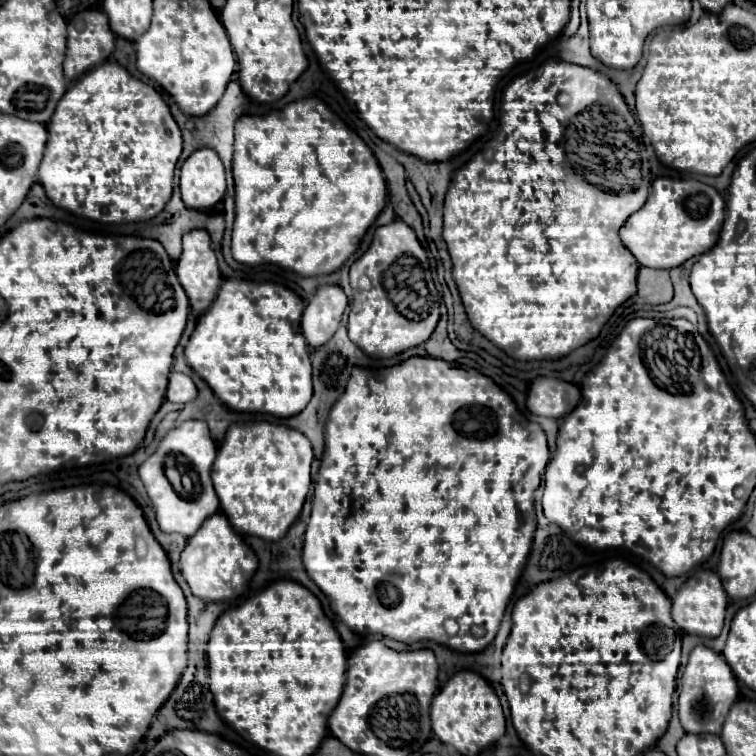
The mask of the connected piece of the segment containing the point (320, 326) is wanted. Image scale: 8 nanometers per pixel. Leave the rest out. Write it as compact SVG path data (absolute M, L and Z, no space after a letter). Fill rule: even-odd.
M323 285L305 307L301 329L307 343L317 349L337 331L347 307L347 297L339 285Z

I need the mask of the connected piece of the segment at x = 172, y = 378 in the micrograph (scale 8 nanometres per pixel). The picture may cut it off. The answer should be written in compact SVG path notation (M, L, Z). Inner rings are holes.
M169 373L169 387L167 387L167 401L171 403L189 403L197 397L197 387L185 373Z

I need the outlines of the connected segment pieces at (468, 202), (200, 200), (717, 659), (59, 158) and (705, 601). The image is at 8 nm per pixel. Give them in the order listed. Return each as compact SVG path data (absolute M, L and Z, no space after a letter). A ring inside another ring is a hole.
M551 61L543 67L539 67L533 75L525 75L519 77L511 83L503 95L503 117L501 117L501 129L497 133L497 143L495 143L495 157L491 163L487 163L483 155L477 154L470 160L463 169L455 172L453 181L449 185L447 197L445 197L445 225L443 225L443 239L449 247L449 255L453 261L453 279L459 287L459 294L463 305L465 305L465 313L471 321L471 325L483 335L487 337L493 345L497 345L499 349L503 349L509 357L513 359L559 359L569 355L571 351L583 347L587 341L595 339L599 335L599 331L603 329L603 325L607 323L607 319L615 313L615 309L619 305L623 305L631 295L635 295L635 281L637 281L637 271L639 271L639 263L633 257L633 253L621 243L619 239L619 229L621 225L627 221L629 215L633 215L635 211L639 211L643 207L643 203L647 201L647 187L635 189L631 193L625 195L615 195L615 193L605 193L599 191L597 187L593 187L588 183L582 175L579 175L574 169L569 168L565 164L565 153L561 143L563 137L563 125L561 123L569 123L569 119L575 113L583 113L585 109L589 109L591 105L605 105L605 107L613 107L613 111L617 115L623 115L627 121L633 121L631 111L623 99L623 95L619 93L619 89L615 87L615 83L611 79L607 79L605 75L581 67L581 65L573 65L573 63L565 63L565 61ZM559 95L565 95L565 105L561 107L561 111L551 113L551 109L547 109L547 105L551 107L551 101L557 101Z
M209 147L197 149L181 167L179 187L181 187L183 203L189 209L209 209L209 207L213 207L225 195L225 169L223 169L219 155Z
M695 647L689 655L689 663L685 667L683 679L681 679L681 695L679 695L679 721L685 729L685 733L713 733L719 735L725 715L729 713L729 707L737 701L737 679L731 671L731 667L725 663L723 655L711 651L709 647Z
M105 61L103 65L91 69L89 73L85 73L63 97L61 103L57 103L57 111L53 113L53 119L47 125L49 131L49 139L47 139L47 147L45 147L45 155L43 161L39 165L39 175L37 181L43 185L47 197L53 201L55 207L59 209L67 209L75 215L93 219L93 221L101 221L101 223L131 223L131 221L149 221L155 215L159 215L163 211L163 207L167 205L167 201L171 199L171 189L173 189L173 171L175 171L175 163L181 155L181 131L175 123L175 119L171 117L171 111L167 107L167 103L163 101L163 97L147 83L131 77L127 73L127 69L123 69L117 63L109 63Z
M697 571L677 591L671 615L683 633L693 633L701 637L719 637L725 619L725 607L727 607L727 595L725 589L721 587L719 575L713 571Z

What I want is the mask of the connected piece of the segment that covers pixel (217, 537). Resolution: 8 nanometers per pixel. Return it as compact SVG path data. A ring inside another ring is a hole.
M215 513L193 537L189 537L187 547L181 553L179 567L195 597L203 601L227 601L243 593L247 581L257 569L257 555L231 529L227 517L223 513Z

